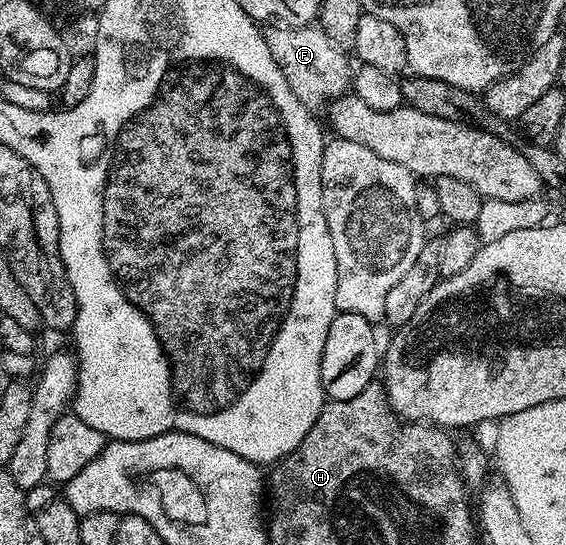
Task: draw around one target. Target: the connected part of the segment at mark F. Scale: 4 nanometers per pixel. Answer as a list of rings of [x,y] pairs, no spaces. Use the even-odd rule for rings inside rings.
[[[275,25],[272,27],[275,28],[264,32],[268,48],[280,72],[283,73],[284,80],[301,104],[315,111],[318,110],[317,107],[326,106],[348,92],[353,76],[352,66],[349,67],[347,61],[348,56],[327,40],[320,26]]]

